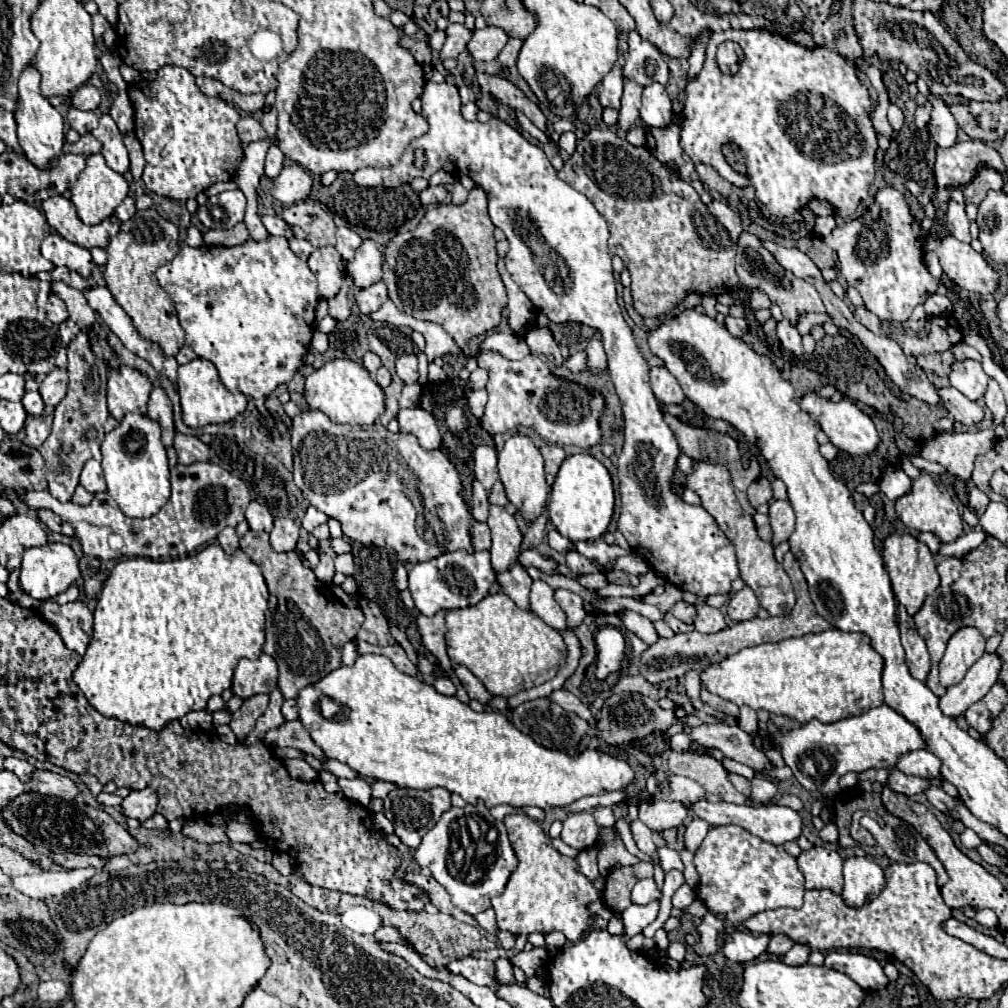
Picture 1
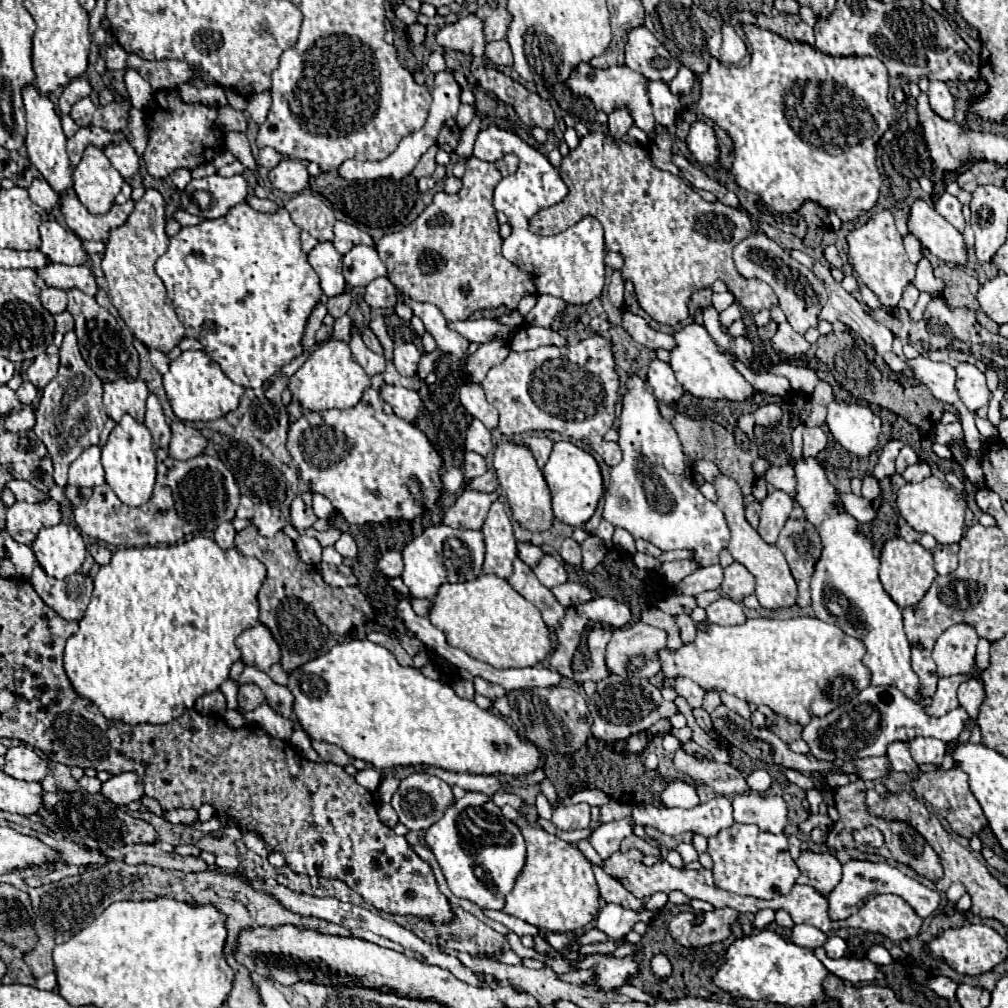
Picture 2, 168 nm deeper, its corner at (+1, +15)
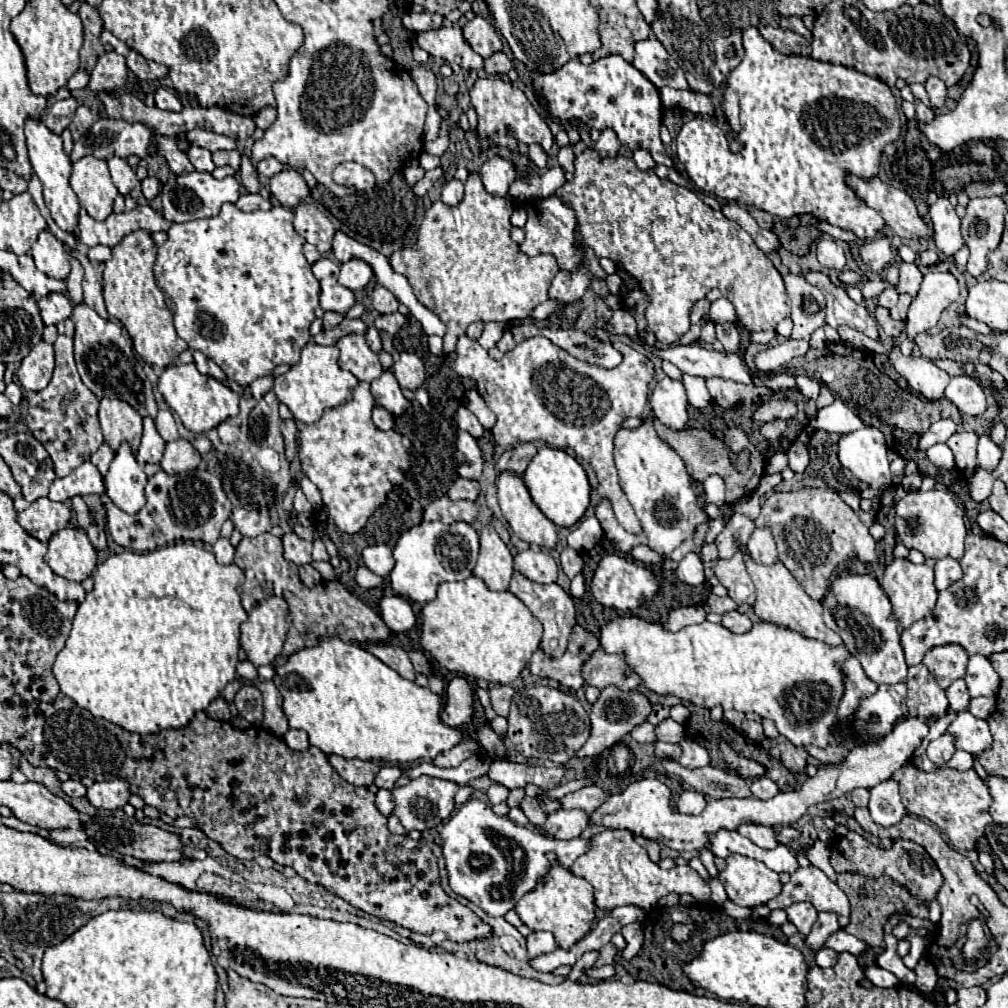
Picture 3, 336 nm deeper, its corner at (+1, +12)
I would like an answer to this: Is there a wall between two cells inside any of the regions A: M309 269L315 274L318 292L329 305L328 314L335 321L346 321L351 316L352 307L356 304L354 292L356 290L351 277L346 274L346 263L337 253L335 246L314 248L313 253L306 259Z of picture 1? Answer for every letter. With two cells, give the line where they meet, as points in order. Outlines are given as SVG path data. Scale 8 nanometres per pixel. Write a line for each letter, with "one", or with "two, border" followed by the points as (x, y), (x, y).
A: two, border (346, 274), (343, 277), (340, 289), (327, 300)

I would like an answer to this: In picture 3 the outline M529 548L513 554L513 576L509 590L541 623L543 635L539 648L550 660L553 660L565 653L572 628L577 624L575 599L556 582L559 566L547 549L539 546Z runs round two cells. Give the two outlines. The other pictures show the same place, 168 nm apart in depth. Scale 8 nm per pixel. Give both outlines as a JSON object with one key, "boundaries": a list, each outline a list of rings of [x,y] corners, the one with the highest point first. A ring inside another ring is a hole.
{"boundaries":[[[[539,546],[529,548],[513,554],[513,572],[518,572],[535,583],[556,582],[559,566],[547,552],[547,549]]],[[[513,572],[512,580],[509,586],[512,594],[516,595],[526,607],[531,611],[532,615],[538,619],[543,627],[543,635],[539,648],[550,659],[559,658],[565,653],[572,628],[576,622],[575,599],[560,587],[557,582],[549,584],[540,584],[531,581],[518,572]]]]}

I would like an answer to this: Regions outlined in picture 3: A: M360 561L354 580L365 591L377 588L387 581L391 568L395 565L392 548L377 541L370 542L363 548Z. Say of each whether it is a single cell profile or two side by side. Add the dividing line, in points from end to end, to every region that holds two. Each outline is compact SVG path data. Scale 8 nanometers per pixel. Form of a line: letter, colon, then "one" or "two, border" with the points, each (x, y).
A: two, border (360, 564), (365, 565), (386, 580)

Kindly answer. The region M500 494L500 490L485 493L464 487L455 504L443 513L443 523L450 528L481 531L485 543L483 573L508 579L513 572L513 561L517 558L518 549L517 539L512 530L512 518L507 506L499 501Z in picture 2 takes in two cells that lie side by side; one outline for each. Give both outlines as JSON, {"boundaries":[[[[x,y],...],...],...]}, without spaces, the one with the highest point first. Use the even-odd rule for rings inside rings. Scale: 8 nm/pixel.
{"boundaries":[[[[468,487],[460,491],[451,508],[443,513],[443,523],[450,528],[481,531],[490,505],[499,499],[500,490],[485,493]]],[[[495,499],[482,525],[485,543],[483,573],[508,579],[513,572],[513,561],[517,558],[517,539],[512,530],[512,518],[507,506]]]]}

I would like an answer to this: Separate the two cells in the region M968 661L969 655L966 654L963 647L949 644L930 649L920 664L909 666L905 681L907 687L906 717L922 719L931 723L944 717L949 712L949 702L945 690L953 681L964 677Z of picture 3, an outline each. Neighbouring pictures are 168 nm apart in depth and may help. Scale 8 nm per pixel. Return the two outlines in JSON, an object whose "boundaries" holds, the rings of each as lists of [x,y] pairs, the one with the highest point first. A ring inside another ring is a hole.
{"boundaries":[[[[949,644],[930,649],[921,663],[927,667],[939,687],[946,690],[953,681],[964,677],[968,661],[969,655],[963,647]]],[[[922,663],[909,666],[905,681],[907,687],[907,716],[935,722],[949,712],[945,690],[939,687],[930,671]]]]}

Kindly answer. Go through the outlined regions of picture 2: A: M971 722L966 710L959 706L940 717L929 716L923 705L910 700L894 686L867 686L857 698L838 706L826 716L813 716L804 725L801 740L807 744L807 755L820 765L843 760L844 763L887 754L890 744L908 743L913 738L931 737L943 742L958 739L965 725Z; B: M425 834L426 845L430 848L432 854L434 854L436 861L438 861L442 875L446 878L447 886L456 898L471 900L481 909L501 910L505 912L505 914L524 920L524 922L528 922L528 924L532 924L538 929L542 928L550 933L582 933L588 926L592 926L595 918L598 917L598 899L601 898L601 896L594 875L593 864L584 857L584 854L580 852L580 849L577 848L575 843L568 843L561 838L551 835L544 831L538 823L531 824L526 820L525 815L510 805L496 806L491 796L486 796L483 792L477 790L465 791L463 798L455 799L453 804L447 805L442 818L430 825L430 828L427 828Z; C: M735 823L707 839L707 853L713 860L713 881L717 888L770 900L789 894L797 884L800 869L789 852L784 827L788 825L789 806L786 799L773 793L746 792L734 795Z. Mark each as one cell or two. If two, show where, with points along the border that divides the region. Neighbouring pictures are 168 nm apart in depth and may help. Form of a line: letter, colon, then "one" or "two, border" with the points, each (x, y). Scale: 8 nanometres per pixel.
A: one
B: two, border (501, 807), (501, 813), (518, 827), (526, 851), (513, 885), (504, 896), (502, 910)
C: two, border (735, 822), (754, 823), (763, 831), (776, 834), (782, 833)

